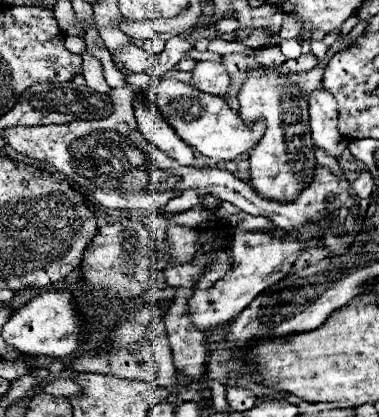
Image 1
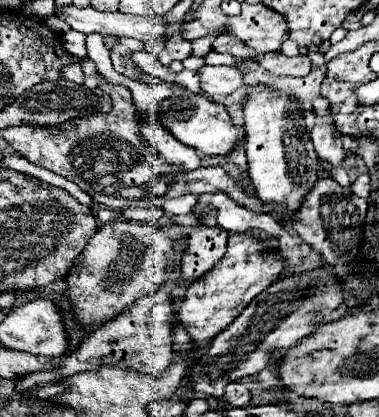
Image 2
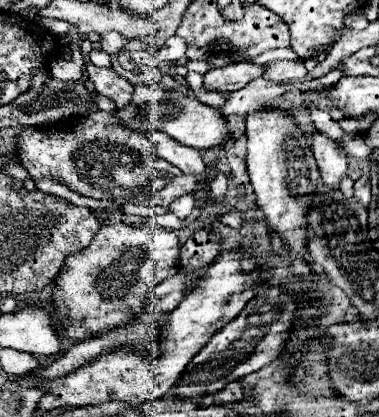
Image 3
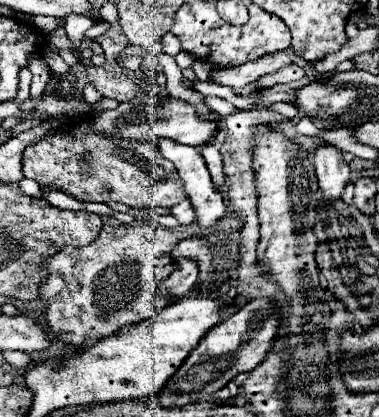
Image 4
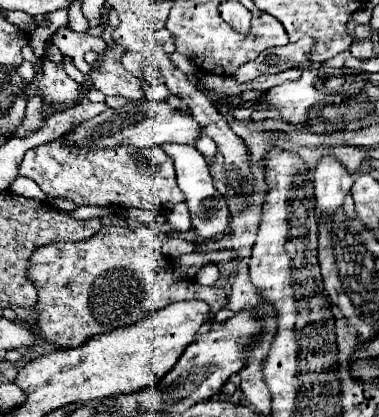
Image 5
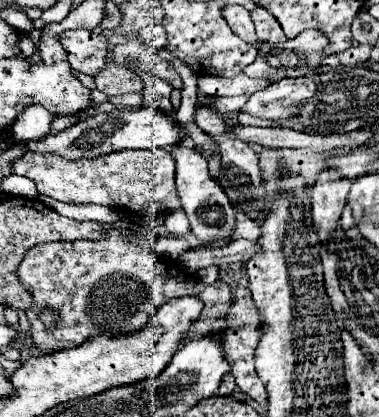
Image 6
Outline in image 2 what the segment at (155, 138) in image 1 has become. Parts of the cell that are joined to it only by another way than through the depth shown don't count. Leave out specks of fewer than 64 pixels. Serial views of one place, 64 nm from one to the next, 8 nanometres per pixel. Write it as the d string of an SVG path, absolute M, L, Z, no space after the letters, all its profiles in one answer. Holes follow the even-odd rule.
M144 122L142 124L144 138L156 146L156 150L164 156L166 162L182 168L182 170L196 170L202 166L196 150L178 142L160 122Z

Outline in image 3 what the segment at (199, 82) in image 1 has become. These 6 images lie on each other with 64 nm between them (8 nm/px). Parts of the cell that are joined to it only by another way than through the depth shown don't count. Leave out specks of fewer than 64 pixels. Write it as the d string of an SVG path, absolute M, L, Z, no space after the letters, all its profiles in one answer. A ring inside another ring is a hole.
M232 62L228 66L212 66L204 74L204 86L214 88L218 92L234 92L244 88L250 80L260 78L268 66L266 64L252 64L252 62Z

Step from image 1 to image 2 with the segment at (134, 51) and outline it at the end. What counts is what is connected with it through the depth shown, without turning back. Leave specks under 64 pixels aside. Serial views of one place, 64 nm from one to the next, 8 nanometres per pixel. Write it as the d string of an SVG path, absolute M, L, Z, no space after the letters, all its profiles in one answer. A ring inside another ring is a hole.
M132 52L130 58L136 62L138 70L142 70L142 72L148 72L148 74L152 74L152 76L160 76L160 78L164 78L164 80L166 80L166 76L170 74L170 72L162 70L162 64L158 62L158 58L152 56L152 54L148 54L148 52Z

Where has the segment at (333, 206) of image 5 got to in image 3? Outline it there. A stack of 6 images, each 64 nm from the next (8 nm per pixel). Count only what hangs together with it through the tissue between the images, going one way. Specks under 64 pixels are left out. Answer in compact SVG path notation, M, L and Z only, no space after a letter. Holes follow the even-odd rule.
M316 134L312 146L316 164L320 168L322 184L328 188L340 188L342 178L348 176L348 158L346 152L328 136Z

